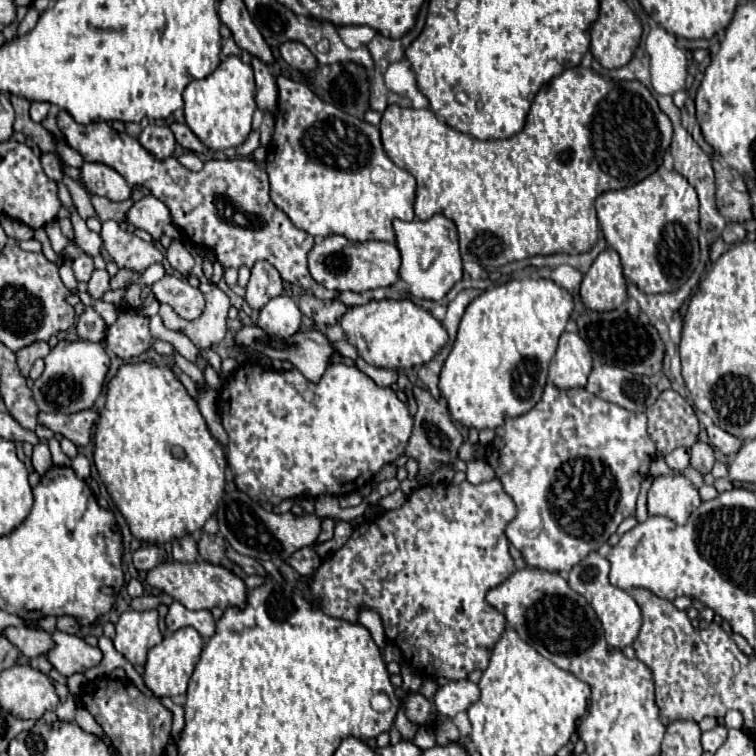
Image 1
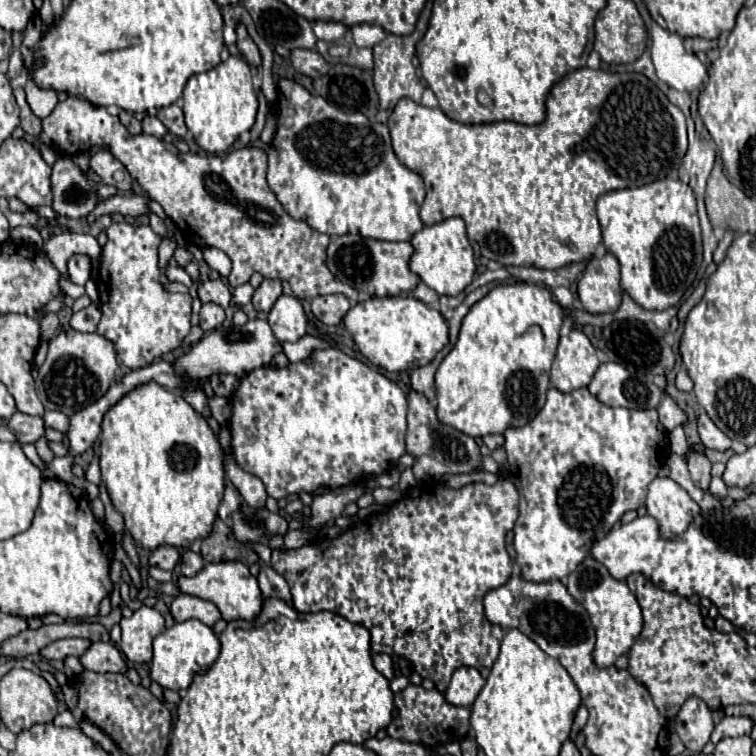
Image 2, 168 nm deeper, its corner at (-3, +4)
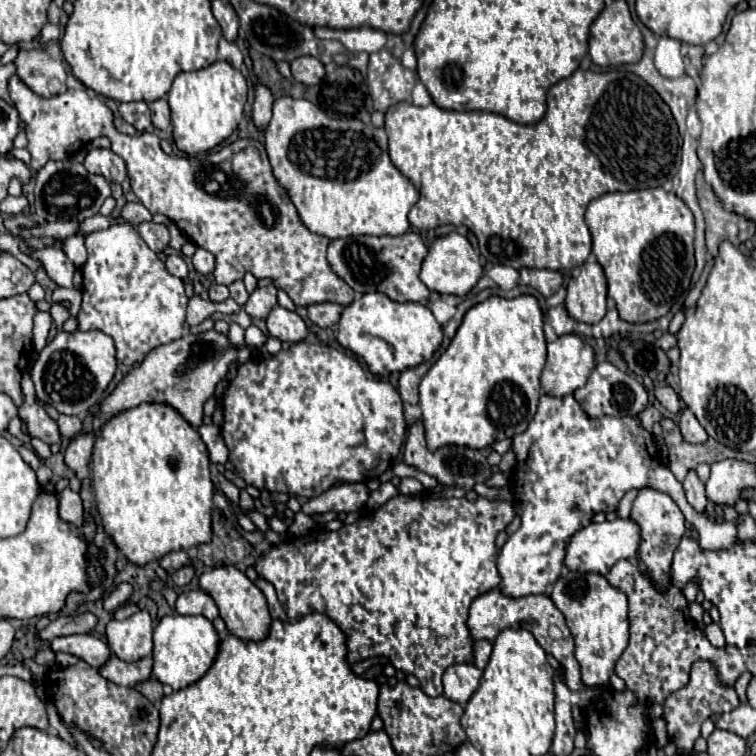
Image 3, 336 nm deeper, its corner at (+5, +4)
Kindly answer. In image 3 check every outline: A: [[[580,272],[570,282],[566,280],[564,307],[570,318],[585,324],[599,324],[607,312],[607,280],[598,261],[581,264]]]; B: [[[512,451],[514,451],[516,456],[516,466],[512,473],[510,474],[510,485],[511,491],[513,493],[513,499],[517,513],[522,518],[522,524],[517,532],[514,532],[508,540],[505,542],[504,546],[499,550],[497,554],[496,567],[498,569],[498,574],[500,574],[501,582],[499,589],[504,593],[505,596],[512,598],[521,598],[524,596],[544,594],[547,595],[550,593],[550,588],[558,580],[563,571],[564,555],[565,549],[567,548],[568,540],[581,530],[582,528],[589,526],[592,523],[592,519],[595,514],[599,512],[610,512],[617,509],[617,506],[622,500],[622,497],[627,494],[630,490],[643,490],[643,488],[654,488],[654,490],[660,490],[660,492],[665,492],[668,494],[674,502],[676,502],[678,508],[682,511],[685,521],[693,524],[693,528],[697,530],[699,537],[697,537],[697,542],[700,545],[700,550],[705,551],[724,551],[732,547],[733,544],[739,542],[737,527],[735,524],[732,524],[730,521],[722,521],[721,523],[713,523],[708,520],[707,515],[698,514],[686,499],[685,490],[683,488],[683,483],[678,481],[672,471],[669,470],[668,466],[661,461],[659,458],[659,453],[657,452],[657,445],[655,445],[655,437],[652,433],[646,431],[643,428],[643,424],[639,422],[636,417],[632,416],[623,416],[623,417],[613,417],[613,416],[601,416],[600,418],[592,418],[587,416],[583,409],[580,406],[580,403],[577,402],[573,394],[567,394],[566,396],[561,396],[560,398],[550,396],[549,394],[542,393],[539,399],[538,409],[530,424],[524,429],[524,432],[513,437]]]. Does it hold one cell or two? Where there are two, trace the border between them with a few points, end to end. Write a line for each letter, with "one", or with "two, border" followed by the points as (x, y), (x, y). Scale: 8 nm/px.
A: one
B: one

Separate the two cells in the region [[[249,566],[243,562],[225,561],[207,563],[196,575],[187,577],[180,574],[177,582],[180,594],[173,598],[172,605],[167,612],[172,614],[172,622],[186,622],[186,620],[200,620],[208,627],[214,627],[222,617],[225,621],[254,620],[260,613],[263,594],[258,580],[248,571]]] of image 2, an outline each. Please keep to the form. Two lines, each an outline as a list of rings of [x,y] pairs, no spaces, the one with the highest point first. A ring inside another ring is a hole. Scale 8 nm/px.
[[[238,561],[207,563],[194,576],[187,577],[180,574],[177,587],[182,594],[196,596],[215,604],[225,621],[254,620],[262,608],[263,594],[257,578],[248,569],[249,566]]]
[[[180,594],[173,598],[172,605],[167,608],[167,612],[172,614],[172,622],[186,622],[186,620],[200,620],[208,627],[214,627],[215,623],[221,618],[218,607],[208,600],[196,598],[188,594]]]

